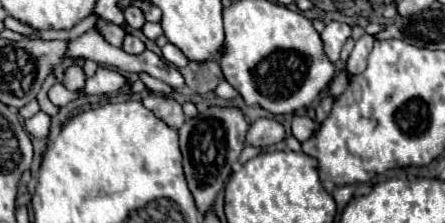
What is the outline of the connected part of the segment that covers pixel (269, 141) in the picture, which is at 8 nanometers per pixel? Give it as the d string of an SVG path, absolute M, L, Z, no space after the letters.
M257 119L247 131L247 143L253 147L269 147L285 139L285 127L275 119Z

